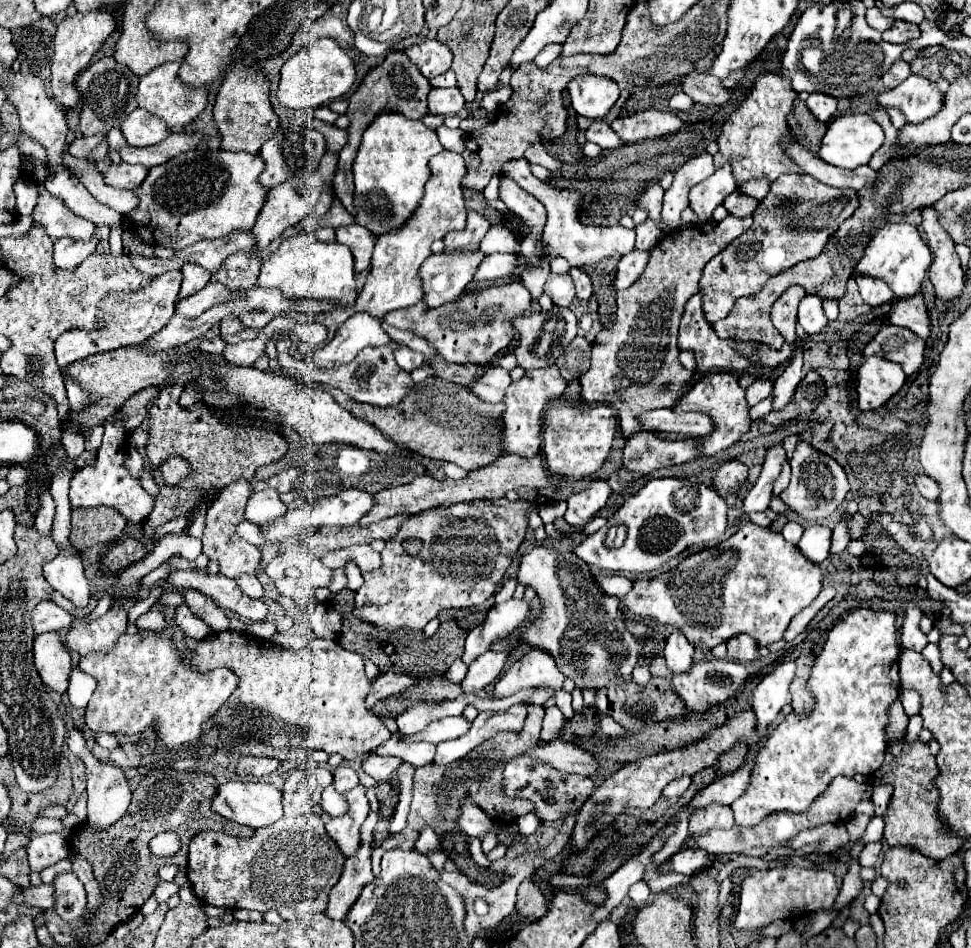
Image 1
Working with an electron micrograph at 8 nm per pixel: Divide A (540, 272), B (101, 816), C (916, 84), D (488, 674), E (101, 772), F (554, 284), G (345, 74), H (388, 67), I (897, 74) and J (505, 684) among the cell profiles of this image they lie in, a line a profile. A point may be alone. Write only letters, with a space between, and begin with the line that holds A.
A
B E
C
D
F
G
H
I
J

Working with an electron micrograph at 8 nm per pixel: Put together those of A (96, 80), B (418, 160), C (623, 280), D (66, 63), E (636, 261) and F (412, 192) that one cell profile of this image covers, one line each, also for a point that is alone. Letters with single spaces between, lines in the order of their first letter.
A
B F
C E
D

